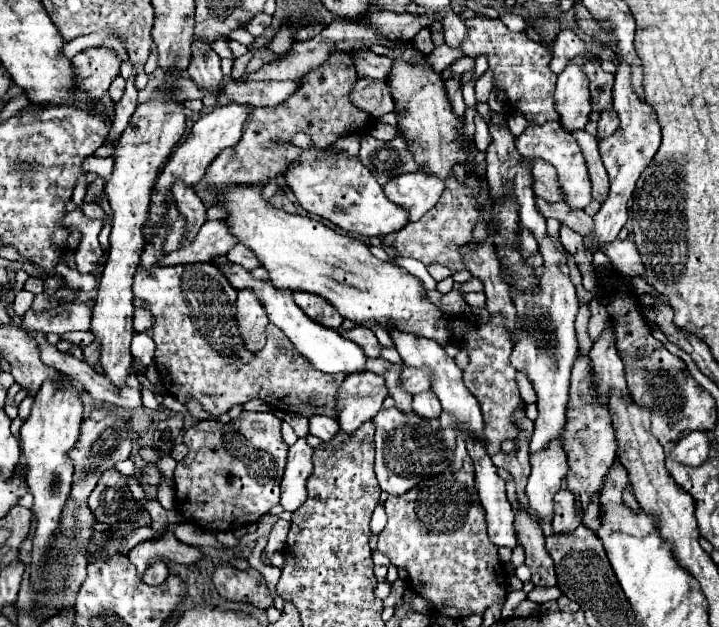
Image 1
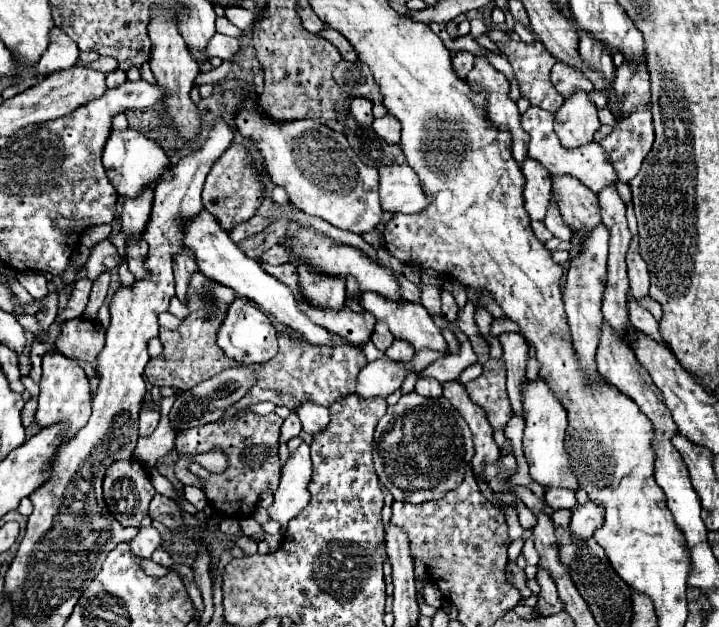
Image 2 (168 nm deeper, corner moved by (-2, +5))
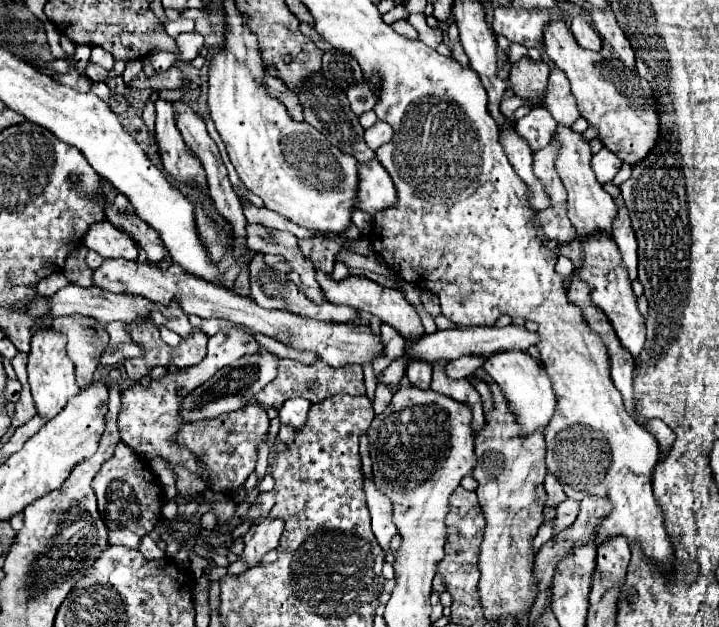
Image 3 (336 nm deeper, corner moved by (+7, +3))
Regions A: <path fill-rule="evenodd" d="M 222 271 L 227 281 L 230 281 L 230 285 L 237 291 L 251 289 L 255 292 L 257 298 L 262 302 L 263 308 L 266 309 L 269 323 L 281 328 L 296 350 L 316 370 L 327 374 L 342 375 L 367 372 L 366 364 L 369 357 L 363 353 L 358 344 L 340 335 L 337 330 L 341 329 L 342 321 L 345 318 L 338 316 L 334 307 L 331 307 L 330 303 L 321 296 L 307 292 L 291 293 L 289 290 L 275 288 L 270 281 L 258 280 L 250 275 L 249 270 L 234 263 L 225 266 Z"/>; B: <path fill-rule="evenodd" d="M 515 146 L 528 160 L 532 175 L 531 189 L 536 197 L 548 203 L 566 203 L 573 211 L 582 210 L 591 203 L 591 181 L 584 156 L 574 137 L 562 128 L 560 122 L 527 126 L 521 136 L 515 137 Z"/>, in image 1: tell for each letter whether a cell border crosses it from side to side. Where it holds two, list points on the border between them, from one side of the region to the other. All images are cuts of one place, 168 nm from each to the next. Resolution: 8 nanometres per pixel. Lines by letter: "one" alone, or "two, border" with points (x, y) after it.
A: two, border (293, 293), (293, 301), (307, 316), (325, 327), (336, 330)
B: two, border (527, 159), (529, 157), (541, 158), (553, 167), (562, 195), (562, 201)

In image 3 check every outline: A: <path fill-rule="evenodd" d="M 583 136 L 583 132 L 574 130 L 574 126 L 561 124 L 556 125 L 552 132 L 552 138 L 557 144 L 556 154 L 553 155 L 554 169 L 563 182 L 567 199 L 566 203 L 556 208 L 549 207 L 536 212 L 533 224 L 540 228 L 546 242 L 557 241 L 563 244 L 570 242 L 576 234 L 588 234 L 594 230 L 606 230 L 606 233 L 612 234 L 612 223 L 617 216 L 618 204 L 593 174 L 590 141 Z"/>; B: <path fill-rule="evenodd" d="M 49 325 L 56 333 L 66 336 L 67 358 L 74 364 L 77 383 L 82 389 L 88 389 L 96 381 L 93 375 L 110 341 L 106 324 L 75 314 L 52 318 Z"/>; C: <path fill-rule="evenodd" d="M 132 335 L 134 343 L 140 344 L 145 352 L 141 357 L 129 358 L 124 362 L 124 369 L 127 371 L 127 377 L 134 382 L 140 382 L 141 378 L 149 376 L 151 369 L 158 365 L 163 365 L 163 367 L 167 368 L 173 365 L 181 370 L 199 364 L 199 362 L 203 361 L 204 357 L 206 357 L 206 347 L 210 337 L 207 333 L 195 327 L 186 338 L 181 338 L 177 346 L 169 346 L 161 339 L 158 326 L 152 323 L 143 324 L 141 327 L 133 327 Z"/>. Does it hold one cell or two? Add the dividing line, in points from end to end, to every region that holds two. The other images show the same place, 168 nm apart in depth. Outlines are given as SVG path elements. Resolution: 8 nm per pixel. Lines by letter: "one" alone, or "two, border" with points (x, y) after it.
A: two, border (566, 203), (566, 217), (576, 233)
B: one
C: one

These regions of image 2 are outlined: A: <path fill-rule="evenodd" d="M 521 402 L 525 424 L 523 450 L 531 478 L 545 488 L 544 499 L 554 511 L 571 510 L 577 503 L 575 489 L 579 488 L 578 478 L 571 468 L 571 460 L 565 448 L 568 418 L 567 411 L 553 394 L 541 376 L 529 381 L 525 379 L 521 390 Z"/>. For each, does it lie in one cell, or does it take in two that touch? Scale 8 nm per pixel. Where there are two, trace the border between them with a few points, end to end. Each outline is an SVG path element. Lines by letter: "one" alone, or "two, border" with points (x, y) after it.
A: two, border (545, 488), (548, 486), (559, 486), (572, 487), (574, 489)

